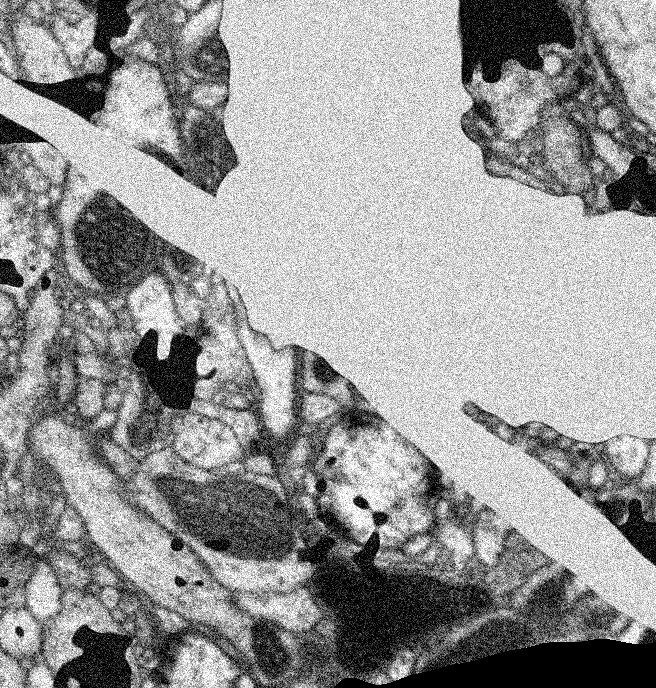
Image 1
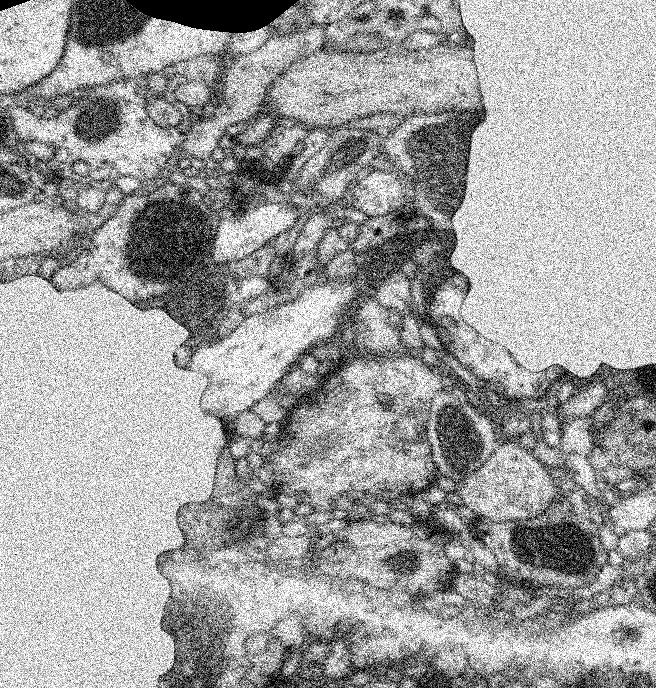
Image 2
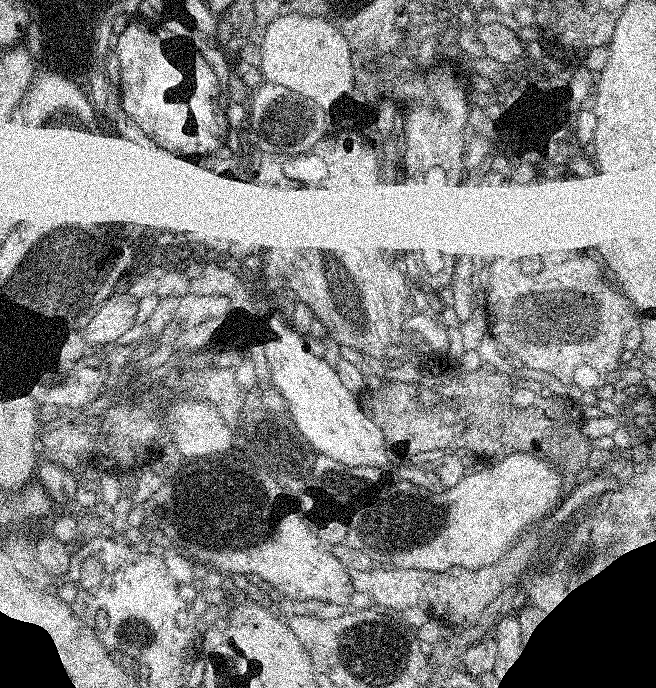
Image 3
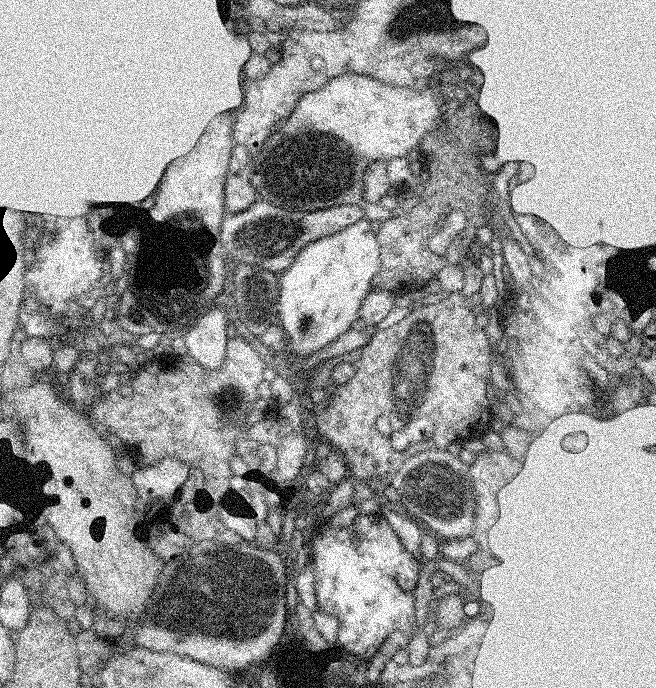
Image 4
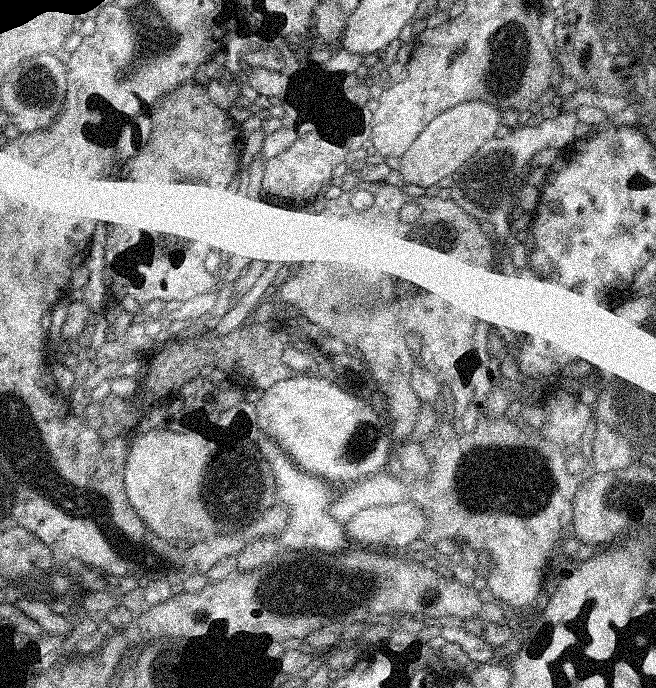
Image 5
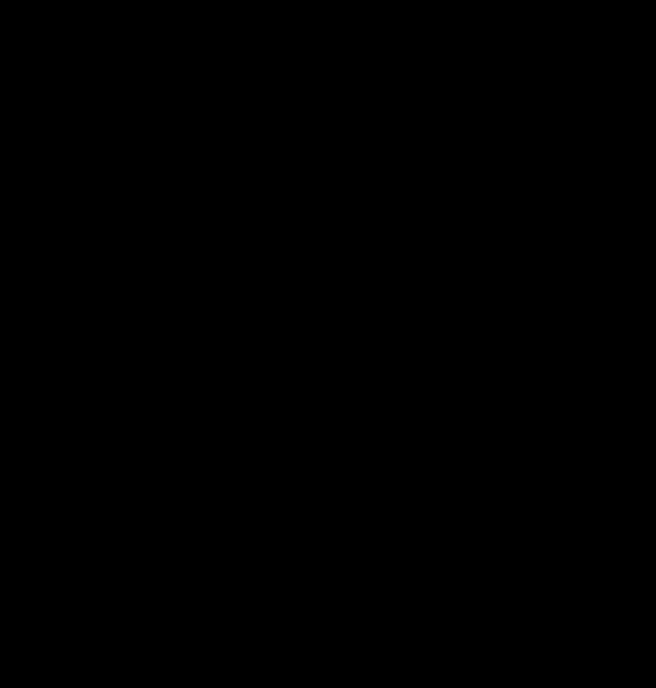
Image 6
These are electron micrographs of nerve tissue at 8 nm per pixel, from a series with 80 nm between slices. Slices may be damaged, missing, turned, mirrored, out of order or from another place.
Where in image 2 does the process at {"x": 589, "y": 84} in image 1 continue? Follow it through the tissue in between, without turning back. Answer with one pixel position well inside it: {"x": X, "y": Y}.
{"x": 371, "y": 654}

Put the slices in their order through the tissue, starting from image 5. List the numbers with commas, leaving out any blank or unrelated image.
5, 4, 3, 2, 1

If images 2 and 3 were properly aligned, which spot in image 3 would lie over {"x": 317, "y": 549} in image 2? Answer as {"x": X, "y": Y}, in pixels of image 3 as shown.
{"x": 432, "y": 281}

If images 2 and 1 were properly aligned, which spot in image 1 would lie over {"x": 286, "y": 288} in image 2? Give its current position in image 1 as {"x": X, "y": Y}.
{"x": 232, "y": 318}

